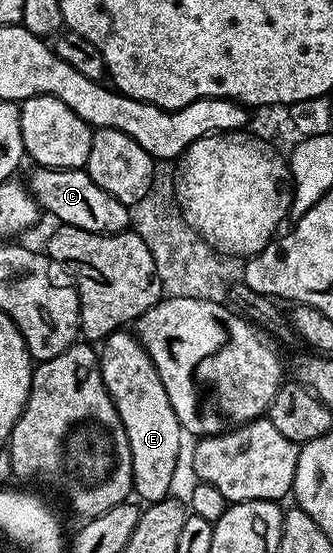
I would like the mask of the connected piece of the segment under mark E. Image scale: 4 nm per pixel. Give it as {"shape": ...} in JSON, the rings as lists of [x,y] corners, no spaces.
{"shape":[[[122,329],[113,332],[103,340],[99,358],[105,387],[119,409],[123,429],[127,429],[127,441],[131,445],[131,465],[133,466],[132,494],[146,504],[157,503],[170,498],[173,478],[177,475],[177,462],[181,459],[181,438],[183,432],[171,401],[167,401],[167,389],[159,381],[159,373],[151,357],[143,349],[136,334]]]}

